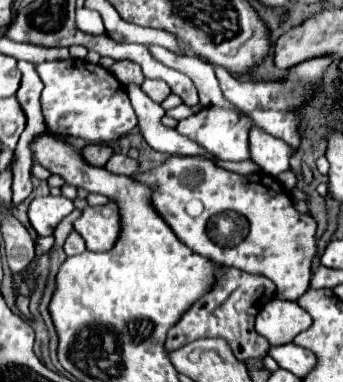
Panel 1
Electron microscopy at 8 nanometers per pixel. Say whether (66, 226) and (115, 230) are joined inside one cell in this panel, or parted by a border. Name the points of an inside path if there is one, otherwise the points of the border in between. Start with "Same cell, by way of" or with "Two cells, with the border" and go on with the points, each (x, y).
Two cells, with the border (74, 231), (73, 224), (82, 216), (82, 211)

